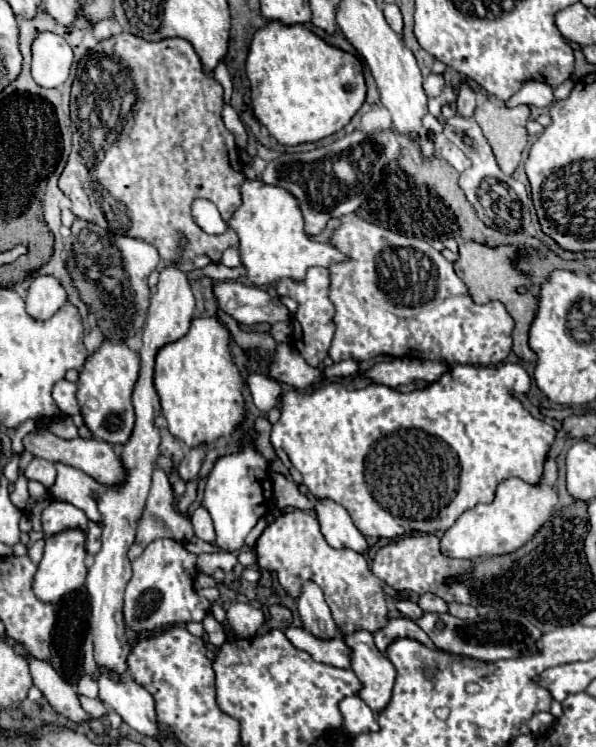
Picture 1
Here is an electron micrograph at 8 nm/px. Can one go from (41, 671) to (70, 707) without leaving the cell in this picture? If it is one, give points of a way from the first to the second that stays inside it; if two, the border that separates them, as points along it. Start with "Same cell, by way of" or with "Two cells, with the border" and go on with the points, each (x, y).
Same cell, by way of (54, 693)

